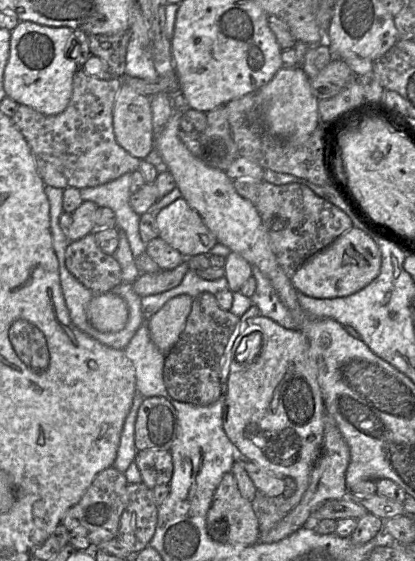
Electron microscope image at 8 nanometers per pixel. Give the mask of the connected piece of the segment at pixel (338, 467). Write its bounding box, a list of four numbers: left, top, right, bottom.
[260,413,350,543]

